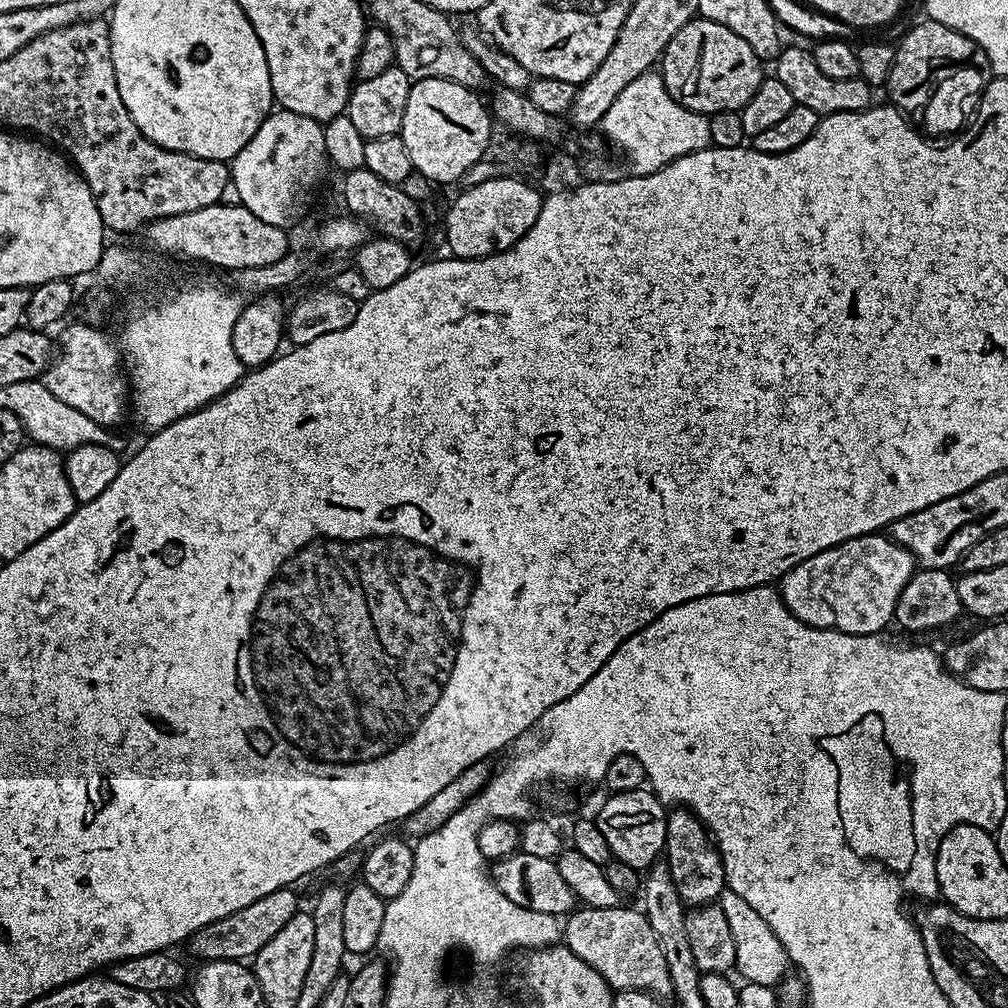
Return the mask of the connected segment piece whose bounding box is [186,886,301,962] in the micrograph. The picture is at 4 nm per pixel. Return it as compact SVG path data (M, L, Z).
M289 886L274 890L274 894L266 894L266 898L258 898L258 902L250 902L242 910L230 914L226 918L218 918L218 922L210 922L210 926L202 926L194 935L189 936L186 948L196 956L201 956L201 961L210 960L239 960L251 961L260 953L262 946L294 918L294 914L301 907L300 900L296 897L295 887Z

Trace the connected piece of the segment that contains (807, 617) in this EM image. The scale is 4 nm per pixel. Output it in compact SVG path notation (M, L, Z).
M873 534L859 536L853 540L842 542L833 548L814 554L814 558L806 558L806 562L798 562L778 581L778 591L785 606L792 611L794 618L806 622L815 628L833 628L839 632L849 632L855 636L875 636L883 633L884 627L893 623L898 598L910 582L918 565L915 558L902 545L893 542L891 535Z

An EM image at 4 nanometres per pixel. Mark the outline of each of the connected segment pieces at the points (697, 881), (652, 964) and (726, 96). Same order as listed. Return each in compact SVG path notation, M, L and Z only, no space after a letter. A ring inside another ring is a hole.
M683 806L673 807L668 812L662 856L668 863L670 878L685 905L703 906L719 901L721 892L726 888L720 852L700 819Z
M580 906L563 921L562 943L586 966L594 966L614 990L648 992L657 998L672 996L669 967L653 927L639 907L589 908Z
M703 18L686 22L686 26L670 38L658 61L658 71L670 98L705 114L739 112L764 81L766 70L763 68L763 61L738 34L734 34L734 30L726 30L726 26Z

